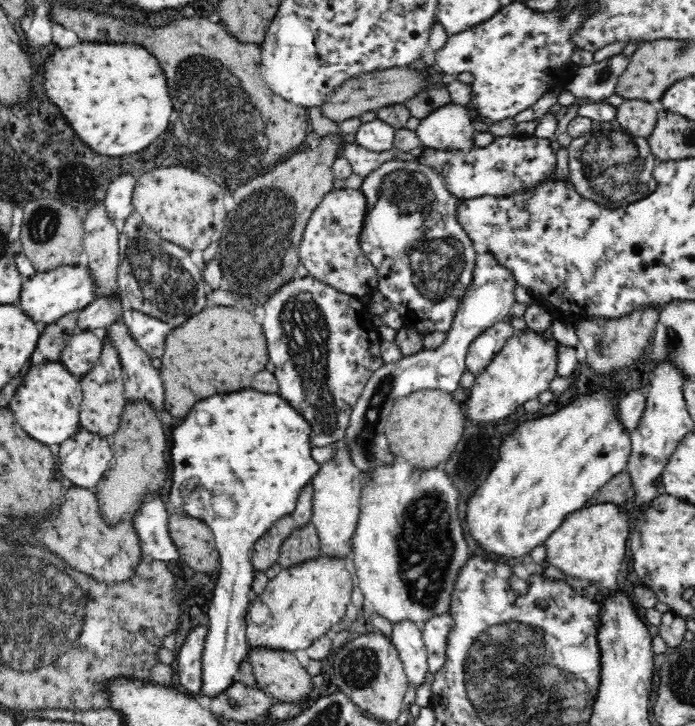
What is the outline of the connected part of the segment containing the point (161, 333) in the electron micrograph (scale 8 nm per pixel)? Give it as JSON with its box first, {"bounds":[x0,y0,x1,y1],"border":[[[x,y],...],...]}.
{"bounds":[122,309,172,359],"border":[[[133,309],[125,312],[122,322],[150,359],[162,358],[166,336],[172,330],[167,323],[150,318]]]}

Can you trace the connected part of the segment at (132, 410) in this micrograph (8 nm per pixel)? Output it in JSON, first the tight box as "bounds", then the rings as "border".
{"bounds":[96,399,168,524],"border":[[[127,399],[124,405],[118,430],[109,438],[113,454],[111,467],[100,482],[96,483],[96,495],[102,518],[109,524],[122,519],[131,520],[138,510],[142,497],[152,490],[160,490],[168,478],[168,464],[164,462],[166,436],[158,412],[146,399]]]}

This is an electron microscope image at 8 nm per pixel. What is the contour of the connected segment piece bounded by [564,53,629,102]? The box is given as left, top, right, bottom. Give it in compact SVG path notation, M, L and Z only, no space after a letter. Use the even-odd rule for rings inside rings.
M620 53L599 63L575 68L564 89L578 101L606 101L616 93L618 80L628 61Z

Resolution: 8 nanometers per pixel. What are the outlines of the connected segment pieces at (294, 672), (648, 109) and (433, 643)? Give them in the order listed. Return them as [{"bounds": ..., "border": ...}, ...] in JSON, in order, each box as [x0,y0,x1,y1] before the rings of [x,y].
[{"bounds":[246,647,312,702],"border":[[[252,647],[247,648],[246,660],[252,667],[253,674],[256,677],[258,687],[264,692],[271,694],[276,701],[284,702],[300,702],[300,698],[308,696],[311,691],[312,682],[310,676],[300,660],[288,650],[272,649],[268,647]]]},{"bounds":[616,99,658,137],"border":[[[628,99],[617,106],[616,120],[630,133],[648,137],[656,126],[658,112],[656,102]]]},{"bounds":[421,614,453,672],"border":[[[445,614],[429,616],[421,627],[426,647],[427,665],[430,672],[436,672],[445,661],[445,638],[453,620]]]}]

